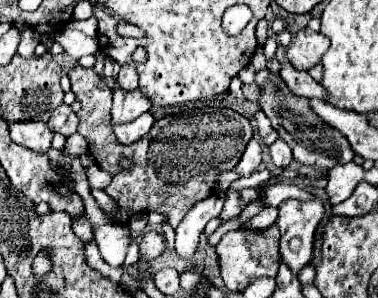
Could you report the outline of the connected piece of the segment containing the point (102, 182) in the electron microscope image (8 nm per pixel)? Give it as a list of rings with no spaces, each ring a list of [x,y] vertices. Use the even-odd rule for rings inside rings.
[[[98,165],[88,167],[88,183],[92,189],[106,189],[110,185],[110,179],[112,179],[110,173],[100,169]]]

